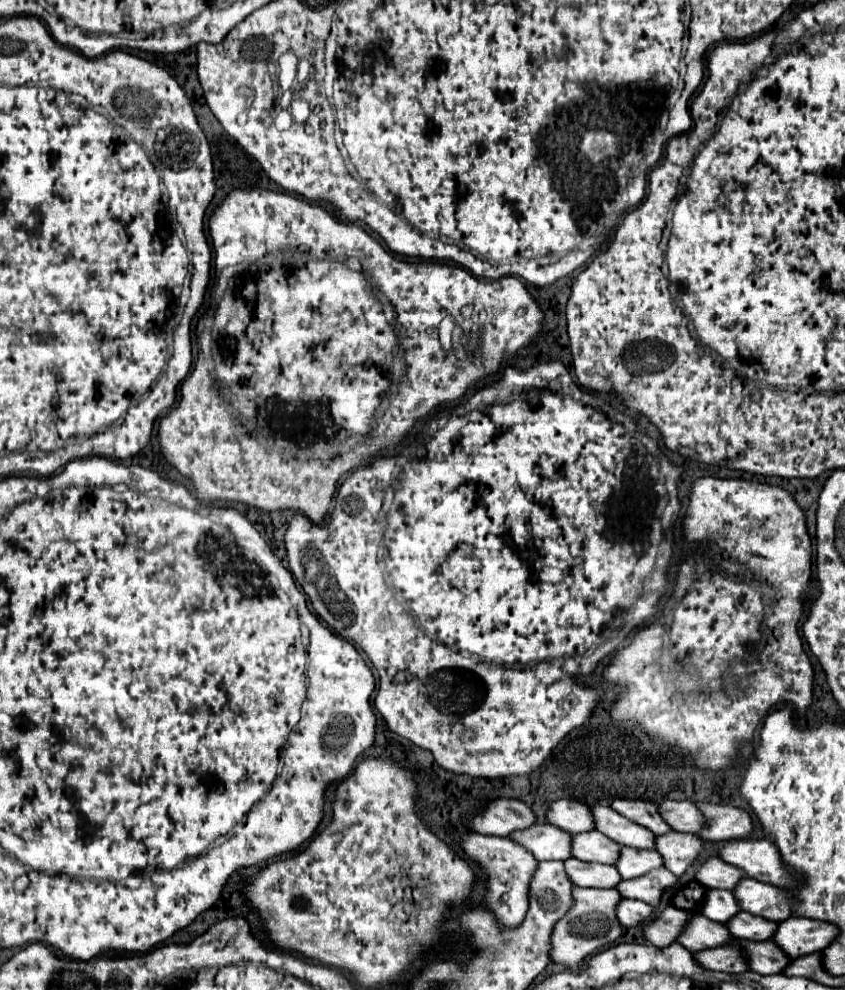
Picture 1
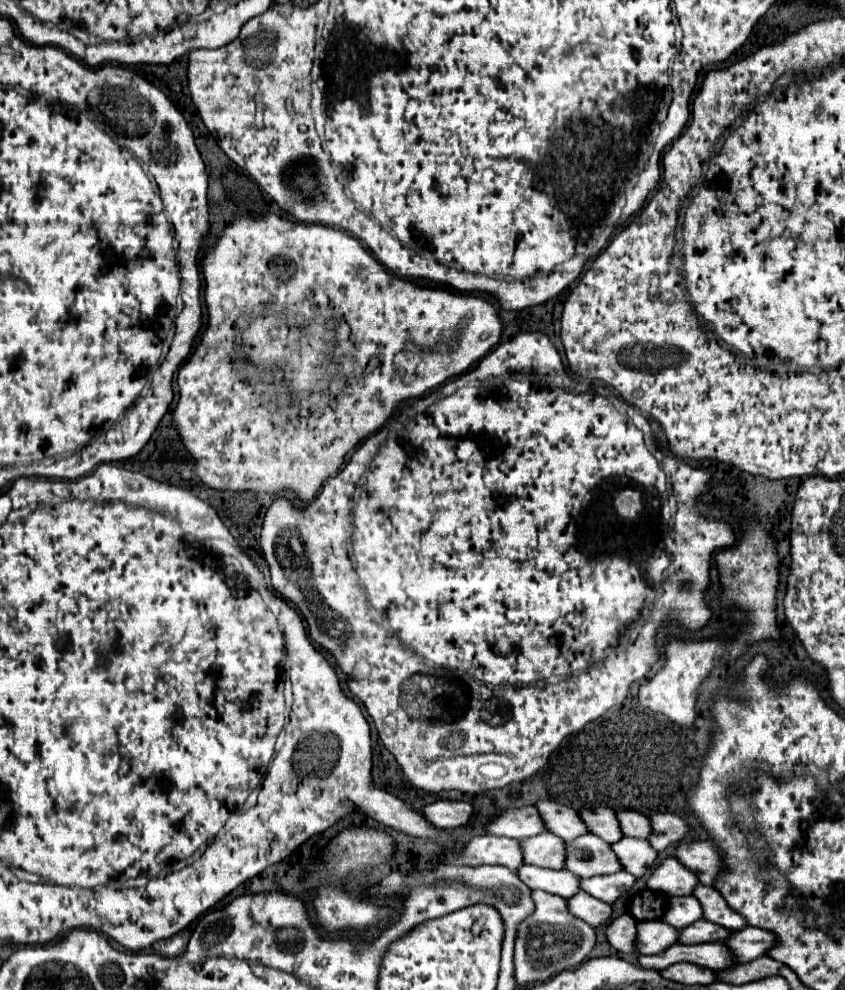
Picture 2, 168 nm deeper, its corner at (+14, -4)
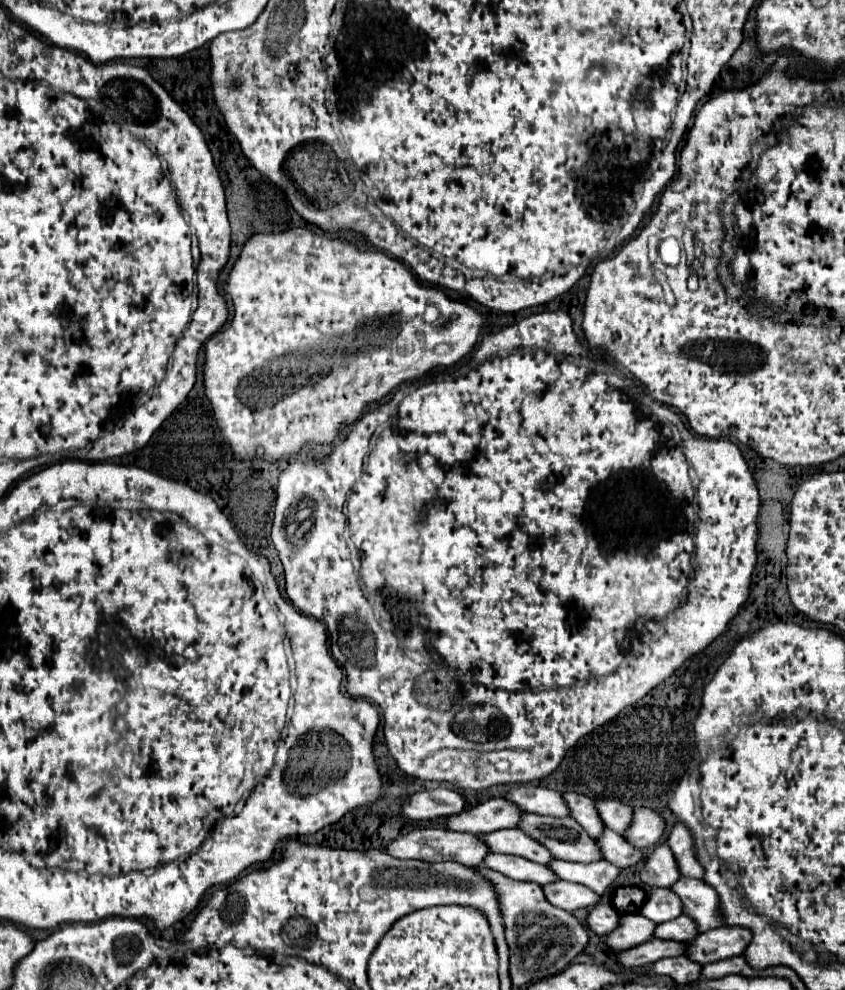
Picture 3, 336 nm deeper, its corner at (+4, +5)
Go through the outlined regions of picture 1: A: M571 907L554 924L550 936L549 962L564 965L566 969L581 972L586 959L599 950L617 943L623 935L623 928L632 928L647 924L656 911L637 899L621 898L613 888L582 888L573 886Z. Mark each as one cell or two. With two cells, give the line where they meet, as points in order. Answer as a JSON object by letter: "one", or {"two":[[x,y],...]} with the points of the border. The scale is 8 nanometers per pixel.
{"A":{"two":[[621,898],[614,906],[614,916],[622,928]]}}

